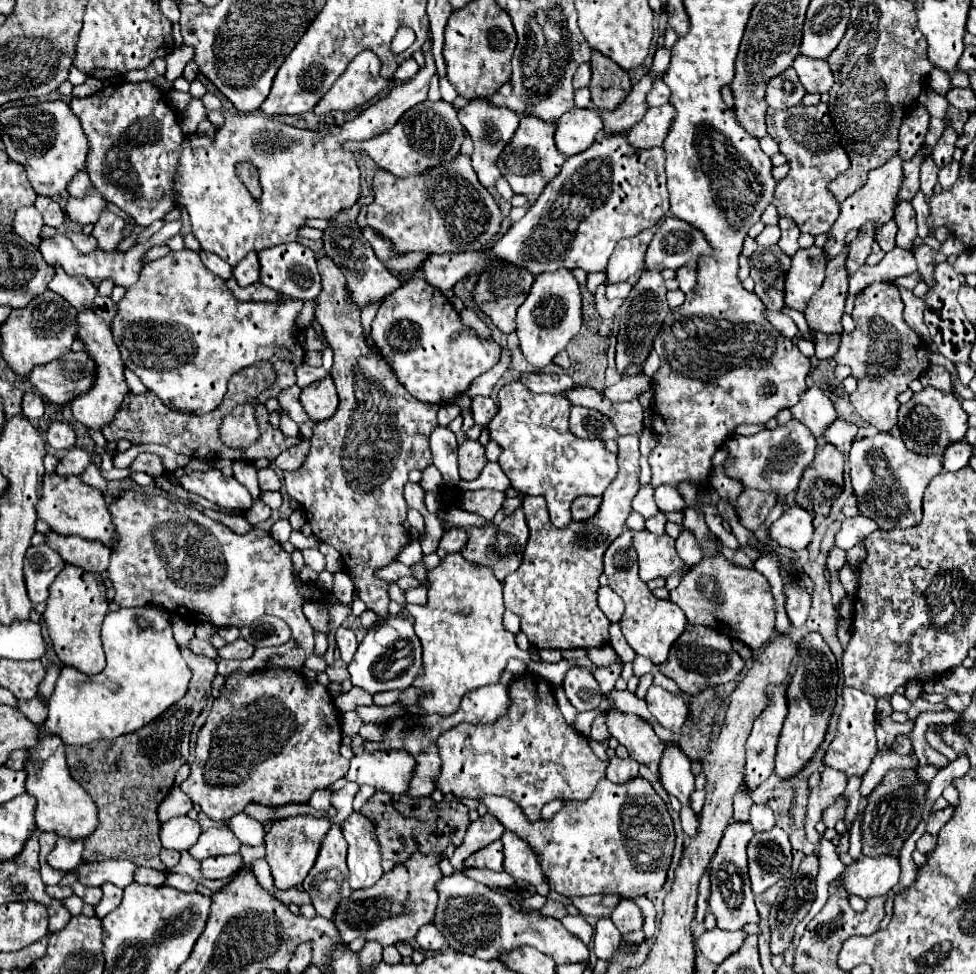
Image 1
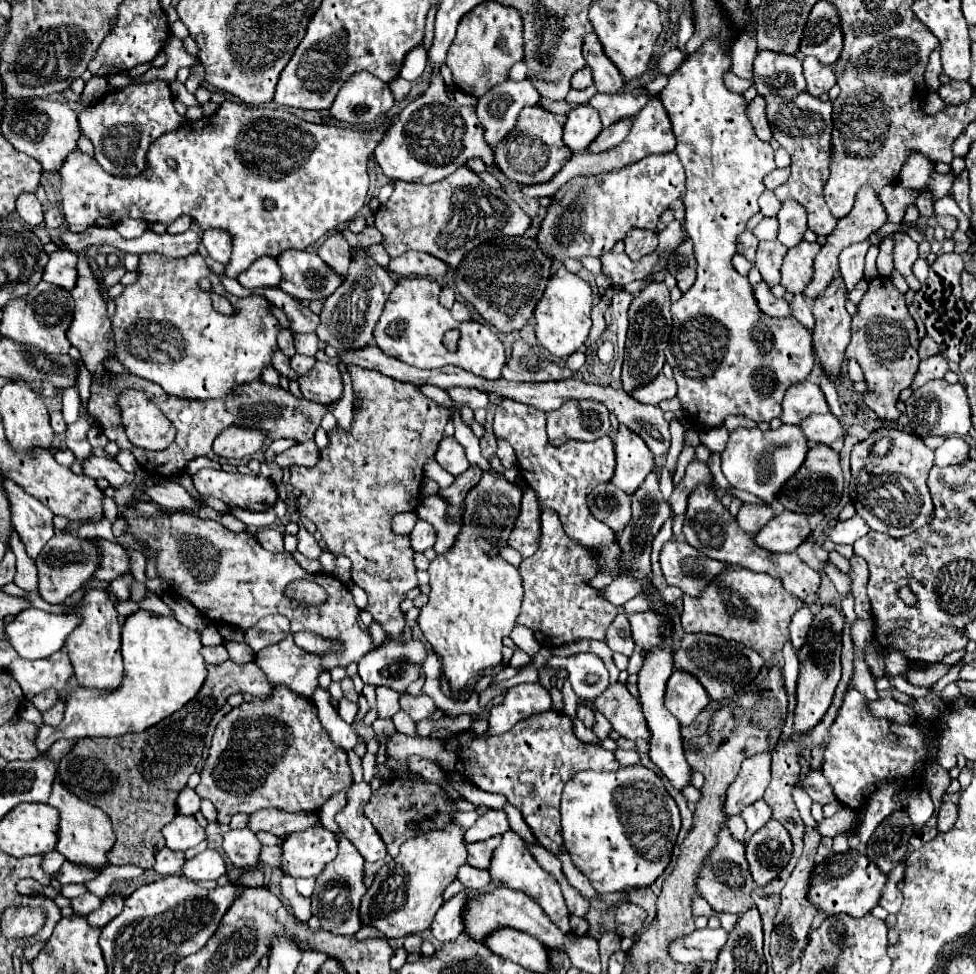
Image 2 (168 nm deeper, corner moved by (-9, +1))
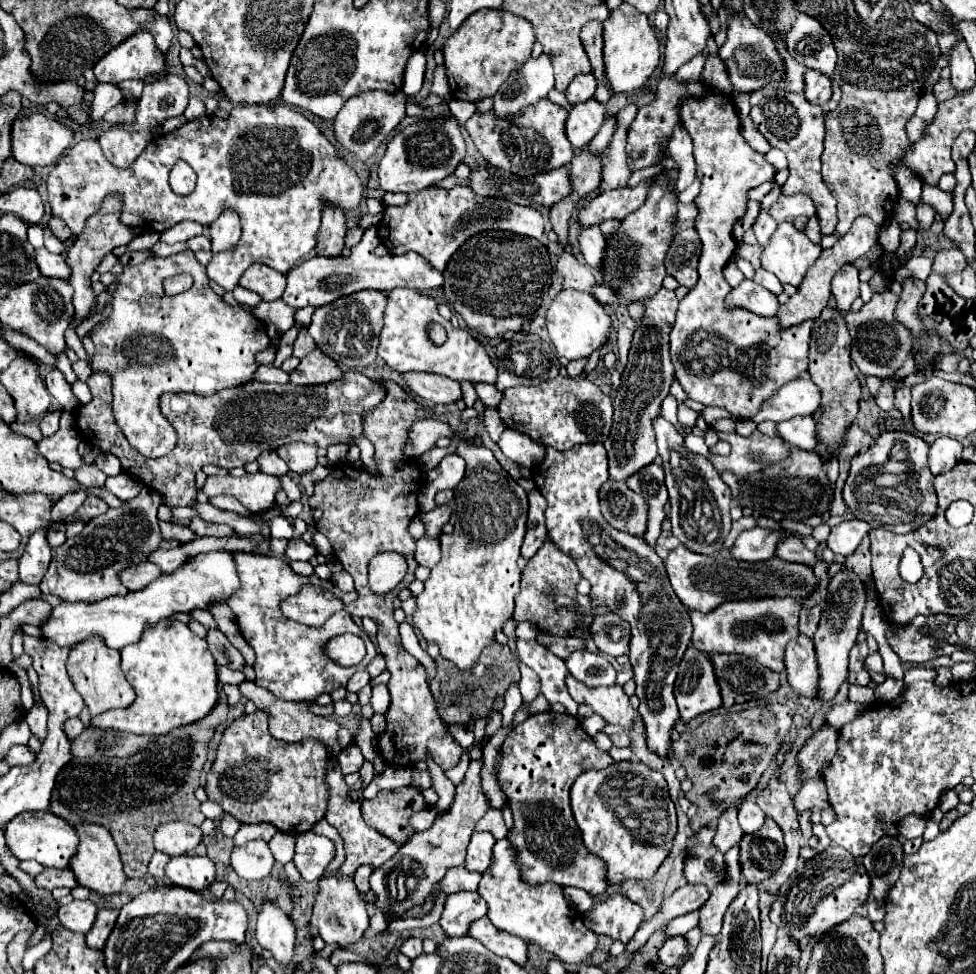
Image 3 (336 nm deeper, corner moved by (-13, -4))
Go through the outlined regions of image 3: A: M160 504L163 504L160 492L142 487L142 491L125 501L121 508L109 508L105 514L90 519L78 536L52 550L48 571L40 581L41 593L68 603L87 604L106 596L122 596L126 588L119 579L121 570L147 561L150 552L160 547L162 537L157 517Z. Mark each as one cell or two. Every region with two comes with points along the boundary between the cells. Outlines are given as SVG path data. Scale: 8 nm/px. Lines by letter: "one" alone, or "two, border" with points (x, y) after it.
A: one

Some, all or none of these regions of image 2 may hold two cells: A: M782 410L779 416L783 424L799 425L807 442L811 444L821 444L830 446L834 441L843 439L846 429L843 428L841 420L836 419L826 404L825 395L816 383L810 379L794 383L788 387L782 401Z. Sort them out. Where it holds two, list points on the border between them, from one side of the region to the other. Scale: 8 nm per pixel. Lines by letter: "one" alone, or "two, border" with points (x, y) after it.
A: two, border (828, 412), (809, 414), (798, 424)

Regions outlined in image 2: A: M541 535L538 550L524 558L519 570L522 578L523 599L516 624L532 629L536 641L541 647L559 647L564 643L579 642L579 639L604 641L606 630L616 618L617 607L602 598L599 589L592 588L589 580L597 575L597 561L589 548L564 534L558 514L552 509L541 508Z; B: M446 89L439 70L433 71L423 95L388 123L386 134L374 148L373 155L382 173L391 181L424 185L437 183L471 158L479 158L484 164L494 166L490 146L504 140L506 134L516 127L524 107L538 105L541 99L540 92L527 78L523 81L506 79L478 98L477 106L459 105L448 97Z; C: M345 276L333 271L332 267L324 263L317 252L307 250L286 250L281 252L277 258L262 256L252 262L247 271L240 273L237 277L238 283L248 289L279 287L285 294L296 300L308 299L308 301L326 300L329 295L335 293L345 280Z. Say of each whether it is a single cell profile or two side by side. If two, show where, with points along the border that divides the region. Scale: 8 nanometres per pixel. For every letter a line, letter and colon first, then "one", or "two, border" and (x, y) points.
A: one
B: two, border (477, 106), (475, 110), (483, 130), (483, 140), (489, 146)
C: two, border (277, 258), (276, 262), (281, 272), (279, 286)

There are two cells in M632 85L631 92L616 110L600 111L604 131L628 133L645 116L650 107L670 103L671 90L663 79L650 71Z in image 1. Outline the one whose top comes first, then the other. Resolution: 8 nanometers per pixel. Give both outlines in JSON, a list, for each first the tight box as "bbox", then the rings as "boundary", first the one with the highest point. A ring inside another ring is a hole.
[{"bbox":[600,71,661,134],"boundary":[[[649,71],[640,79],[632,85],[631,92],[625,98],[623,104],[620,104],[619,108],[612,111],[600,111],[605,132],[622,132],[627,134],[628,130],[631,130],[637,122],[640,122],[647,110],[649,110],[647,94],[657,80],[661,78],[654,76],[654,73]]]},{"bbox":[647,79,671,107],"boundary":[[[663,79],[657,80],[651,91],[647,94],[647,104],[649,107],[659,107],[670,103],[671,90],[667,84],[664,84]]]}]

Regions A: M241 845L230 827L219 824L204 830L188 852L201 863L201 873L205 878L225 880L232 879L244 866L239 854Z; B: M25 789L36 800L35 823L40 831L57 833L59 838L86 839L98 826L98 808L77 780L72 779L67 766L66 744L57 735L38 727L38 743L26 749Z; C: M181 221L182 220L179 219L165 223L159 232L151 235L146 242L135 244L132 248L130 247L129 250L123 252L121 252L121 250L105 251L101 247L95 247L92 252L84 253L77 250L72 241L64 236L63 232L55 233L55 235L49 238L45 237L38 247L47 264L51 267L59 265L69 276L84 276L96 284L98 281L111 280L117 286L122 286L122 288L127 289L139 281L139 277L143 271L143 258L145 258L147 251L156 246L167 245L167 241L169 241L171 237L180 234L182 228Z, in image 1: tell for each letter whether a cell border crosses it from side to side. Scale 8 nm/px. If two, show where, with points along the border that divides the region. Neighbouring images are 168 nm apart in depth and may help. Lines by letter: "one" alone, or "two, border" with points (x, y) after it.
A: two, border (238, 853), (212, 855), (205, 857), (200, 862)
B: one
C: one

